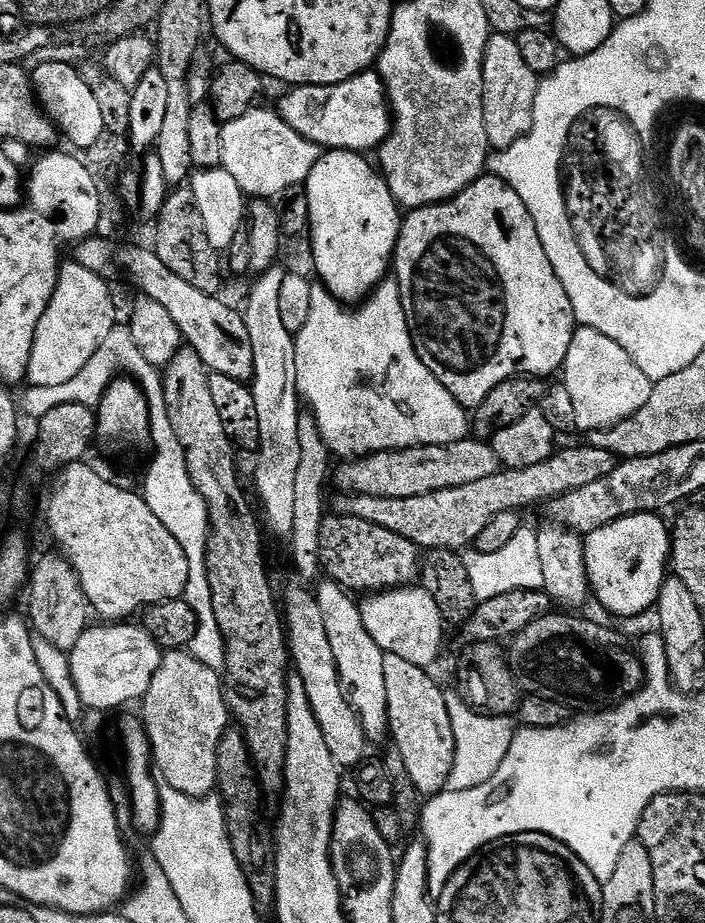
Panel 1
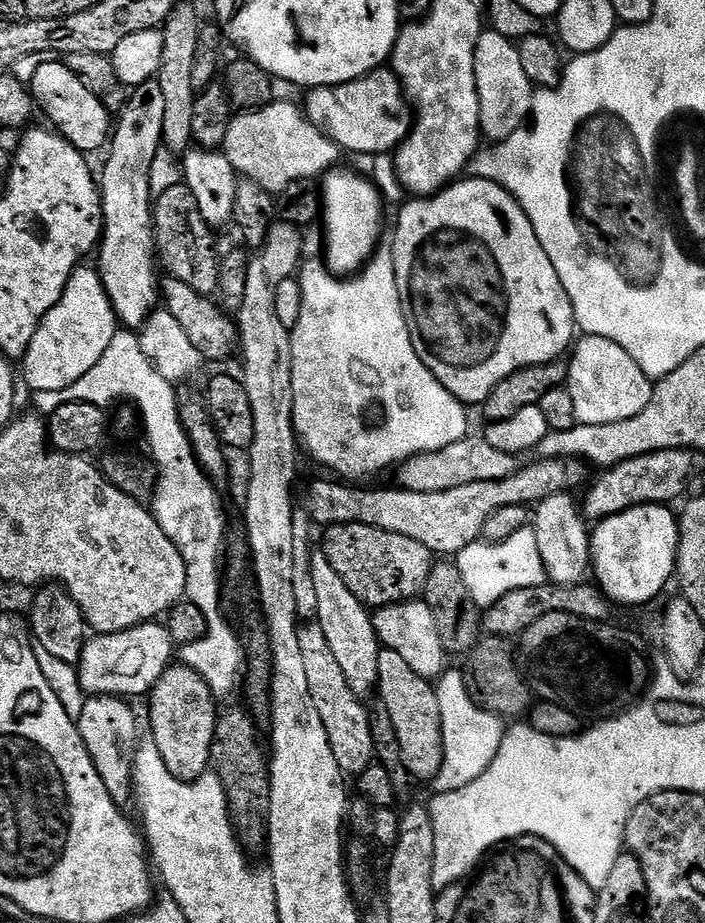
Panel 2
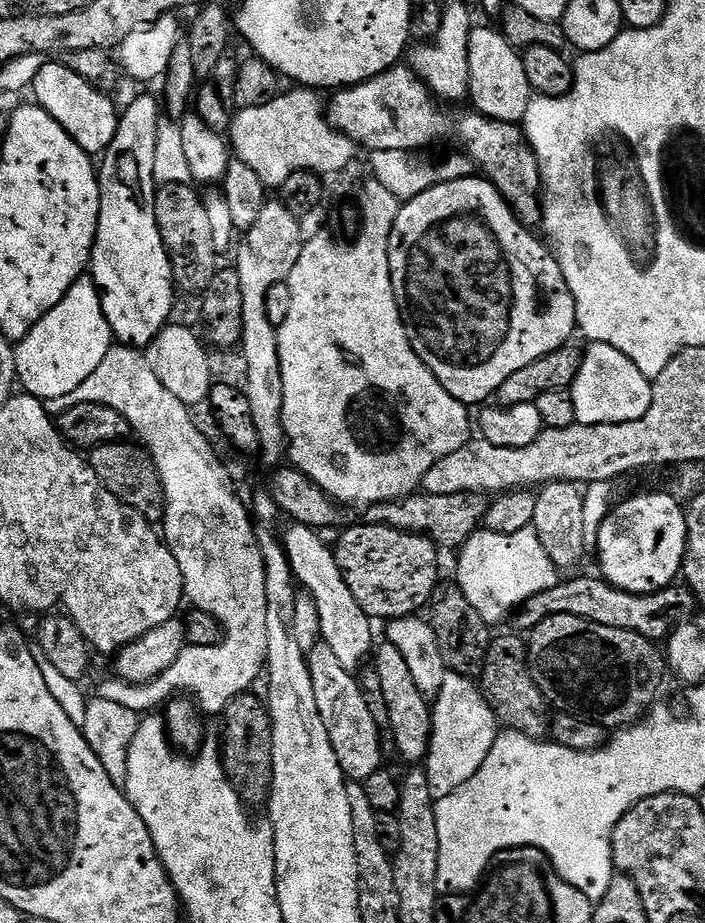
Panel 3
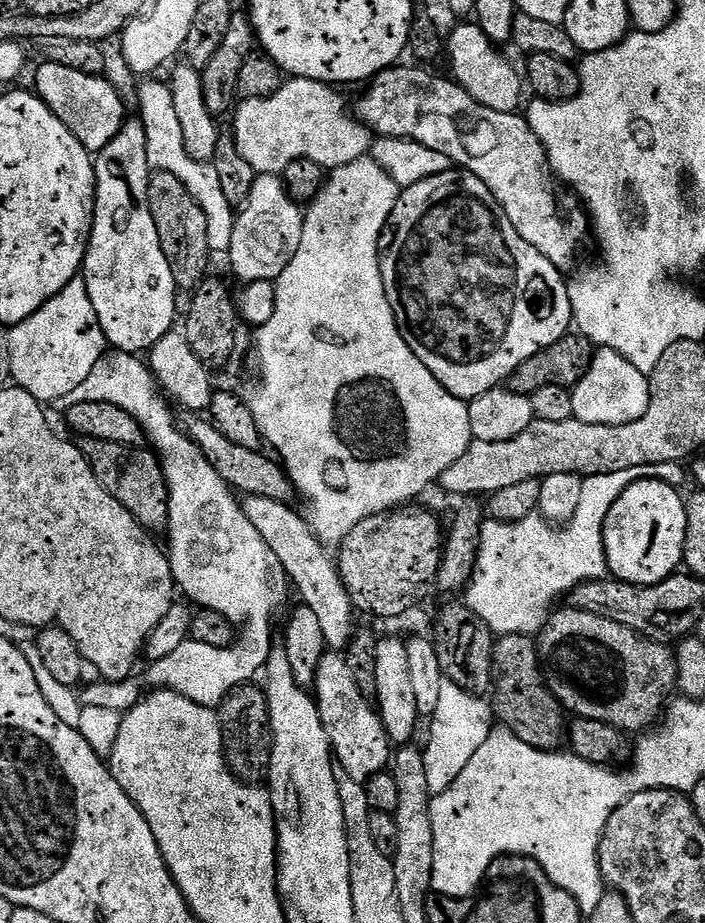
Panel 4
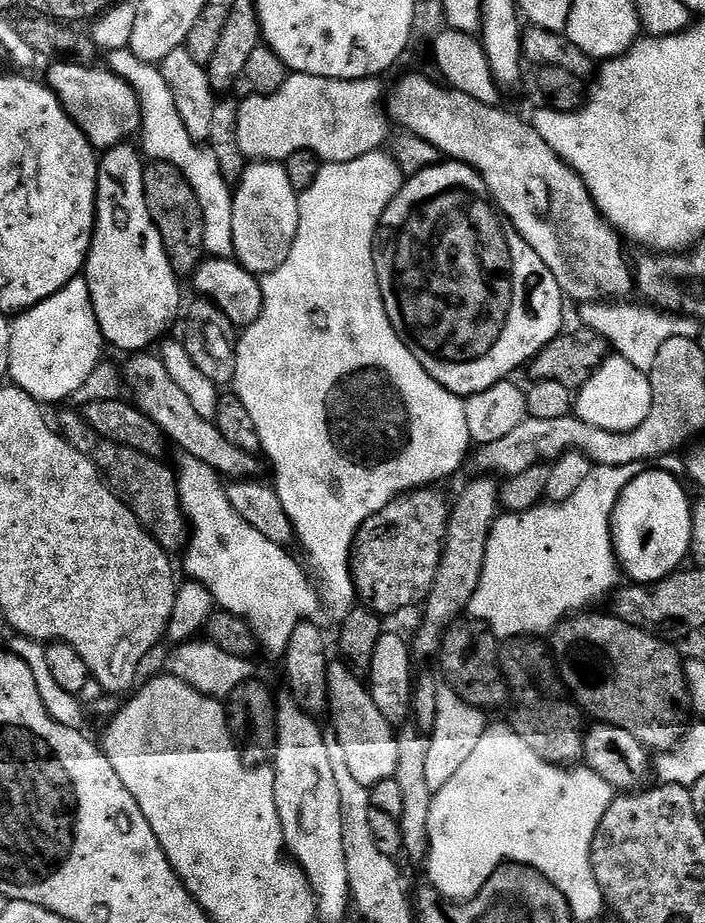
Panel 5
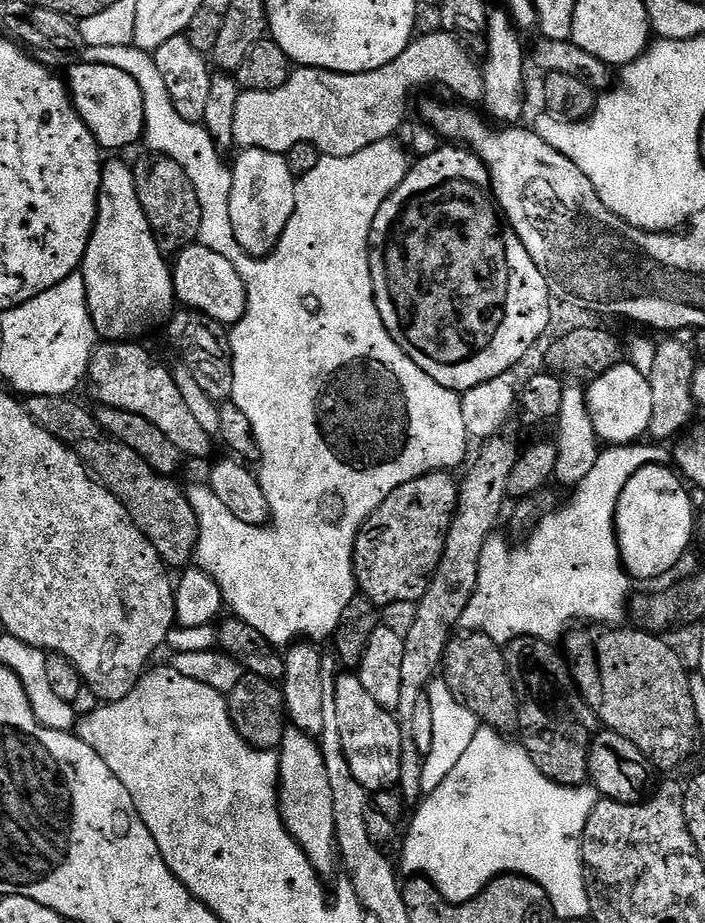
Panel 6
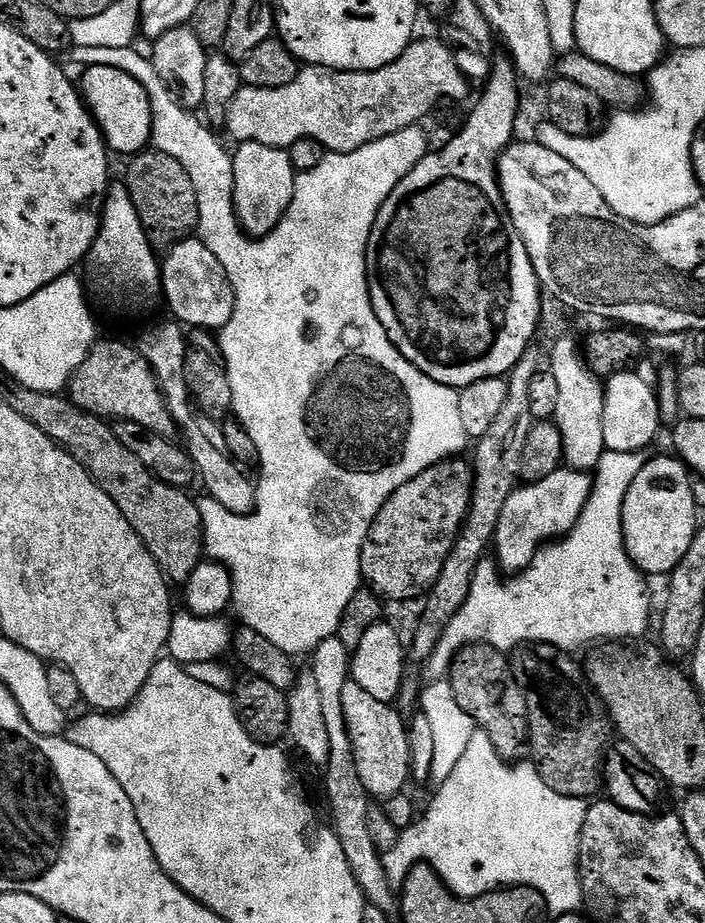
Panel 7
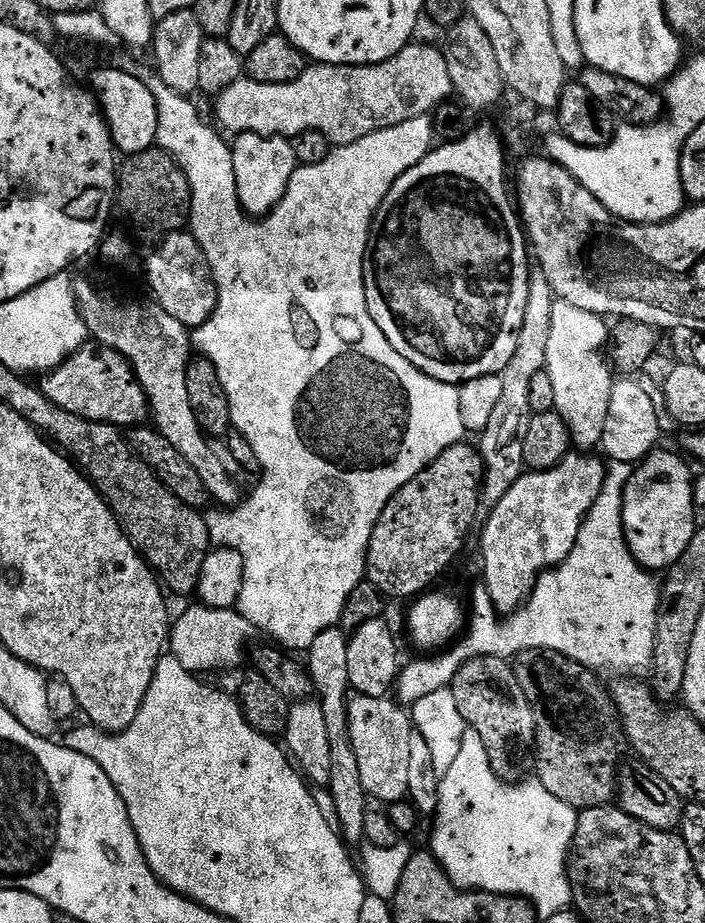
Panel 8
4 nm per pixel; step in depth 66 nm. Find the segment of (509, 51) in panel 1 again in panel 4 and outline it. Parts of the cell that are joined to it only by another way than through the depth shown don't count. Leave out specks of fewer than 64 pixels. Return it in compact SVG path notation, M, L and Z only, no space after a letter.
M460 22L452 33L446 36L446 56L452 59L452 72L456 83L461 84L482 106L490 106L490 110L503 112L517 111L521 106L520 95L526 92L526 84L516 73L516 68L503 56L501 49L493 44L486 34L482 34L479 24L475 22Z

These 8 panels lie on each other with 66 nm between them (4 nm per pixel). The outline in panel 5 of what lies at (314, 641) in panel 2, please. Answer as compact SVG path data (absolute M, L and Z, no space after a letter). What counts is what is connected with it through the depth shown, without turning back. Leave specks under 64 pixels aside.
M343 662L328 665L327 715L332 716L331 731L338 738L338 746L342 746L346 763L357 782L369 789L378 782L395 777L398 766L397 729L382 718L382 710L374 706L369 685L356 678Z

